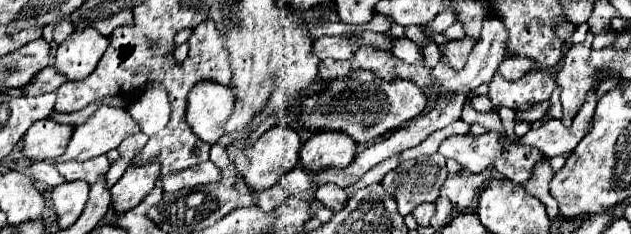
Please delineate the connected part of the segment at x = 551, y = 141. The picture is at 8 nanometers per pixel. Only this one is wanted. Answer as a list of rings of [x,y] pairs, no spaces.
[[[597,87],[595,91],[591,91],[591,95],[587,95],[587,103],[583,103],[571,127],[563,127],[561,121],[547,121],[539,129],[531,129],[527,135],[523,135],[519,143],[535,147],[547,157],[555,157],[555,155],[567,157],[591,129],[591,119],[595,113],[595,105],[599,101],[595,93]]]

